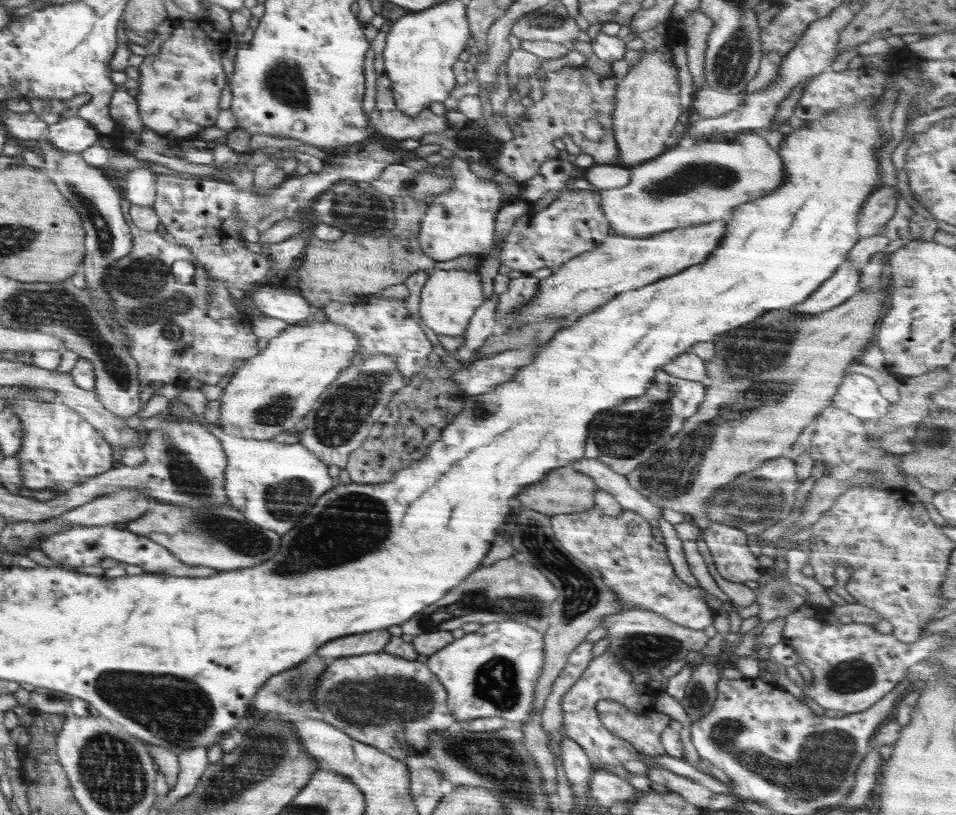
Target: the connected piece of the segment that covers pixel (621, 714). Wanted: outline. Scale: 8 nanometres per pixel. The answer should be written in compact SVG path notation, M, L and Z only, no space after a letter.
M616 700L600 701L597 712L600 722L608 731L630 741L638 752L651 757L666 753L660 743L660 734L671 726L673 720L670 716L658 711L634 714Z

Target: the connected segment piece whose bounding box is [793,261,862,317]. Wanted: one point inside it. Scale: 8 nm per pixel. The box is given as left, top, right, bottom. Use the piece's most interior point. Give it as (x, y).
(843, 284)

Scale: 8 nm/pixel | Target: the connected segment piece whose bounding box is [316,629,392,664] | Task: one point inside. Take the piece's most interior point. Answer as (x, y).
(374, 641)

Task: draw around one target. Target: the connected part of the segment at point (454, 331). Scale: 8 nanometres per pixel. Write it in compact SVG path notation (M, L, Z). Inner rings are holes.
M478 266L472 271L433 269L428 273L420 294L418 314L421 322L436 336L464 335L474 310L484 302Z

